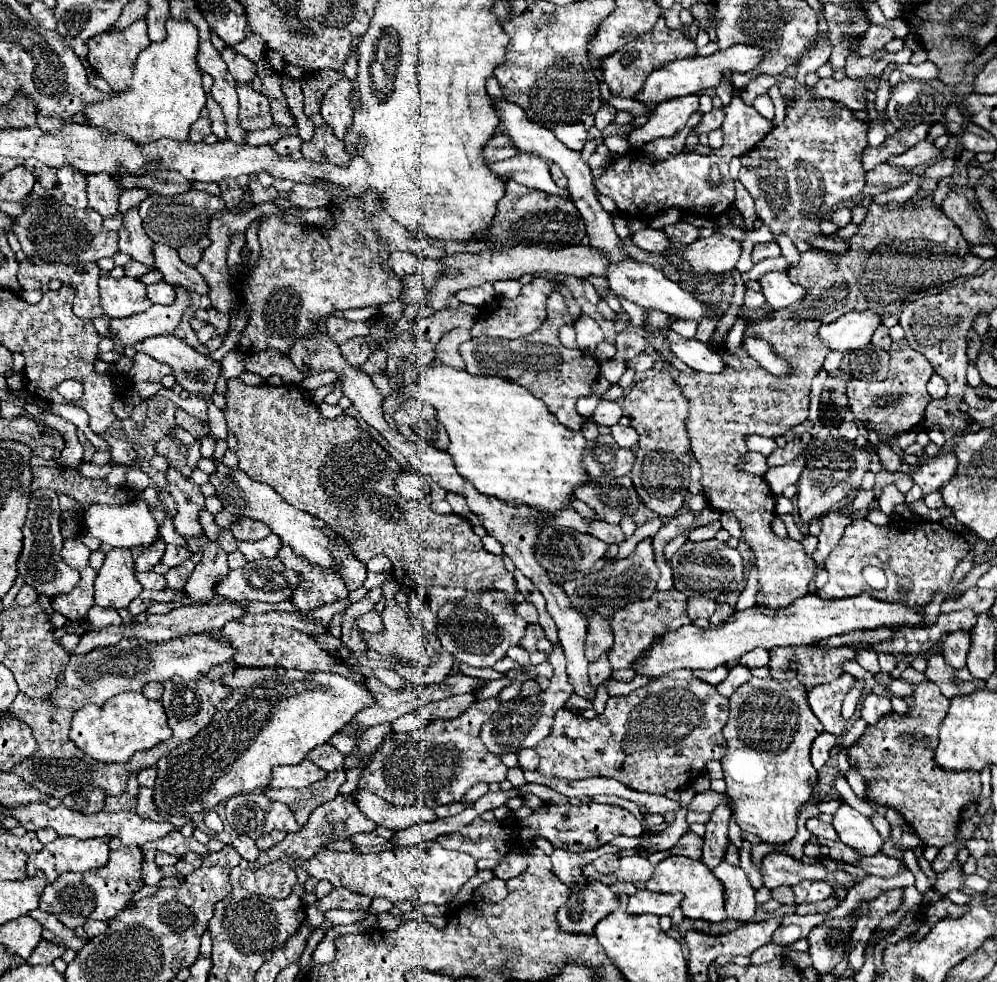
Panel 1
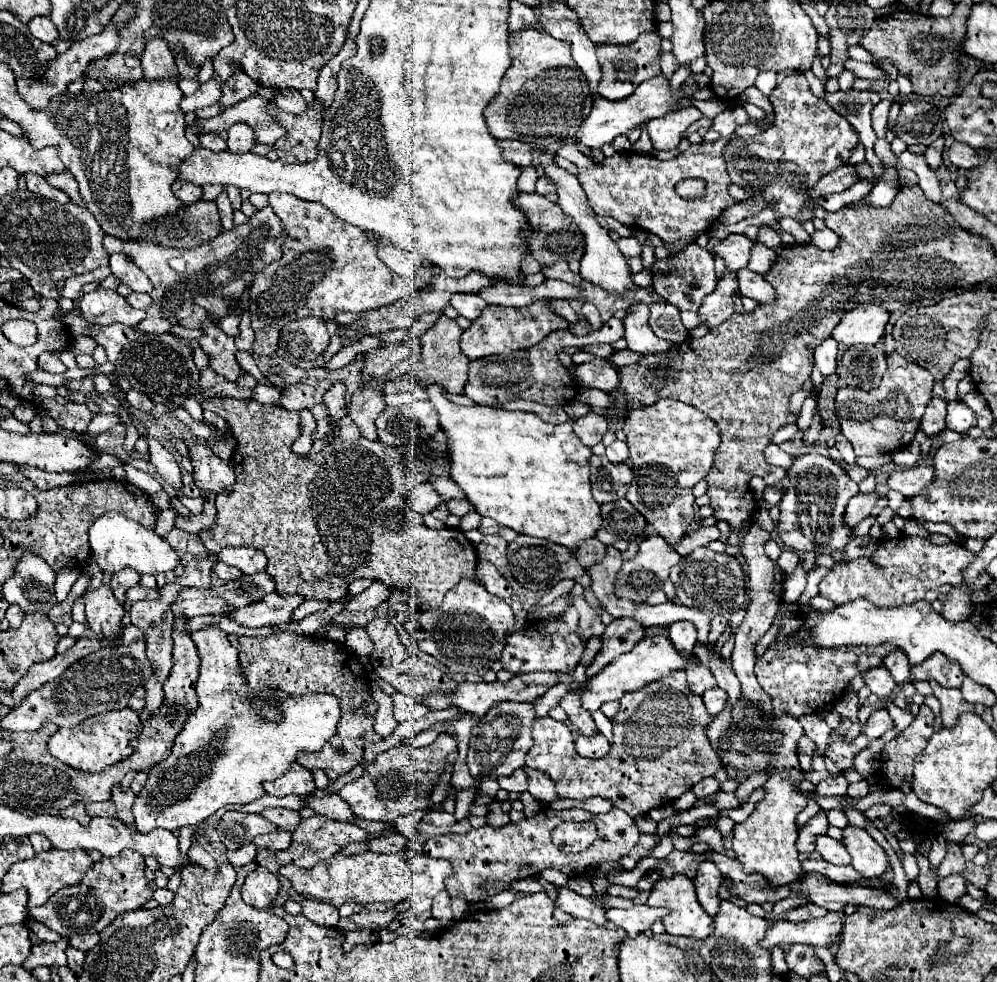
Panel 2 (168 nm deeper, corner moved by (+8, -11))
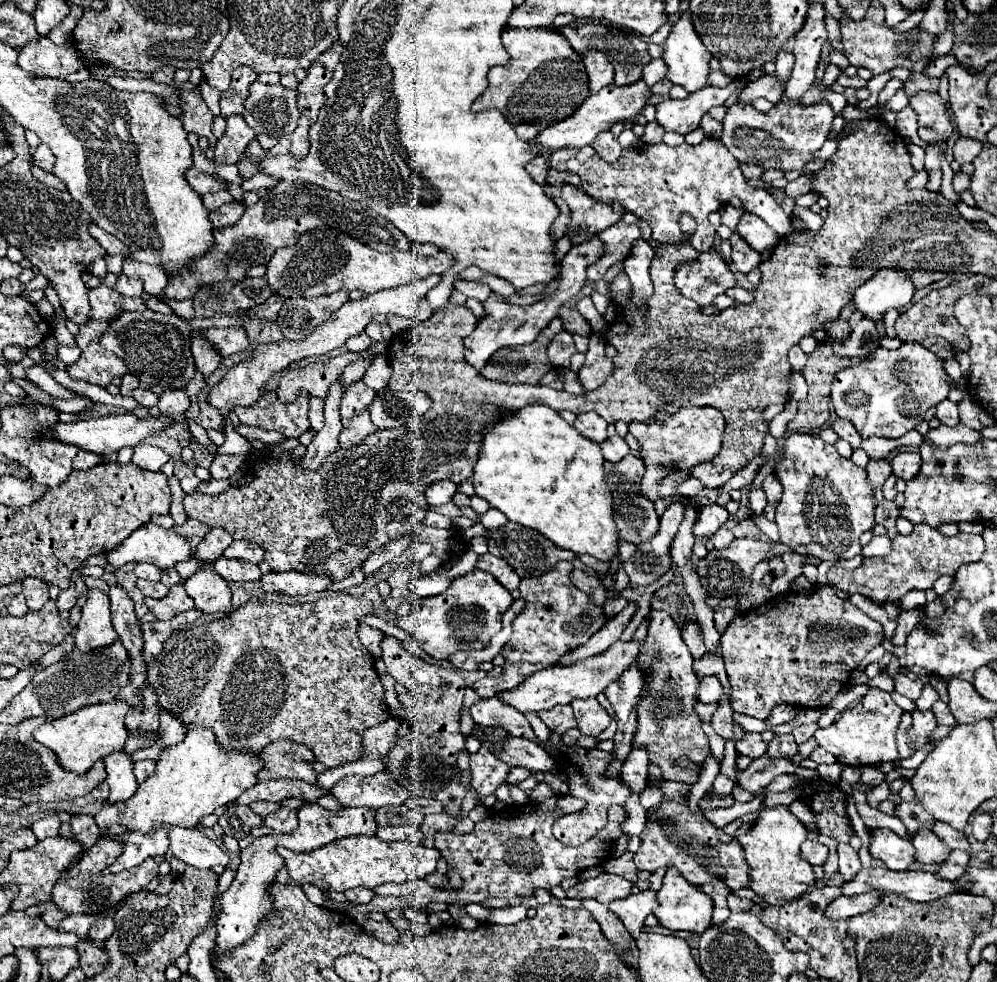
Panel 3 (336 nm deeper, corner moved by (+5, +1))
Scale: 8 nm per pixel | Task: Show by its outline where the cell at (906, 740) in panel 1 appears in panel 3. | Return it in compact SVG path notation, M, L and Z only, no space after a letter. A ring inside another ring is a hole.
M913 710L911 714L913 724L907 730L907 740L913 750L921 750L931 740L931 732L937 728L937 720L931 710Z

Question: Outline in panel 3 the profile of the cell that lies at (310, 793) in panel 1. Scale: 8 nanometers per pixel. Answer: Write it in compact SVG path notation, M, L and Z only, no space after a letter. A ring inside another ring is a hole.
M259 800L259 802L251 804L251 808L253 808L259 816L263 816L263 818L265 818L267 814L281 810L281 804L277 804L277 802L267 802L267 800Z

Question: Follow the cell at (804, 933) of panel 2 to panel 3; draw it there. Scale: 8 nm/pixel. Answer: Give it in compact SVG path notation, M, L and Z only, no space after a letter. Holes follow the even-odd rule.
M875 892L869 894L859 894L859 896L839 896L837 900L833 900L827 910L823 912L823 916L827 920L847 920L851 916L863 914L867 910L873 908L873 904L879 902L881 896L875 896Z

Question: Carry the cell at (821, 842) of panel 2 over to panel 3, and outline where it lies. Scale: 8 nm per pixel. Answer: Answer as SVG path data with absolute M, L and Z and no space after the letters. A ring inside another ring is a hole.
M837 844L837 854L839 854L839 872L843 880L853 880L855 874L861 870L859 854L851 848L851 844Z

